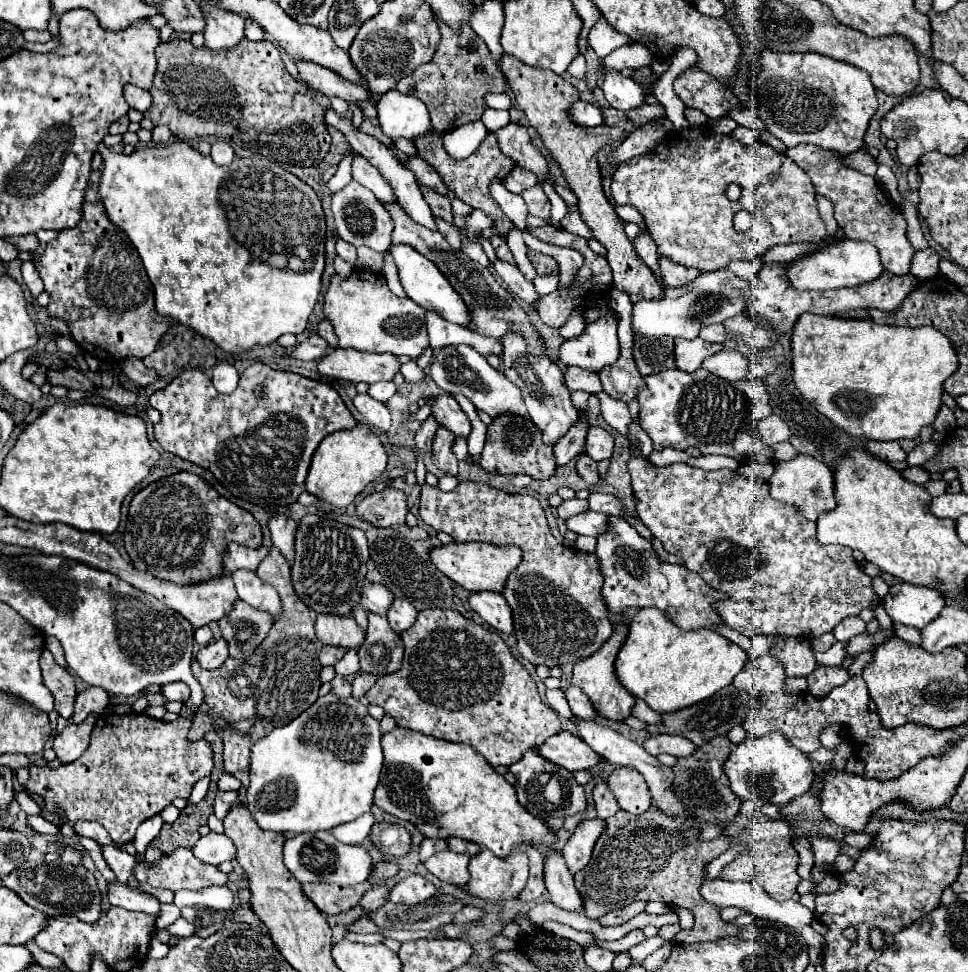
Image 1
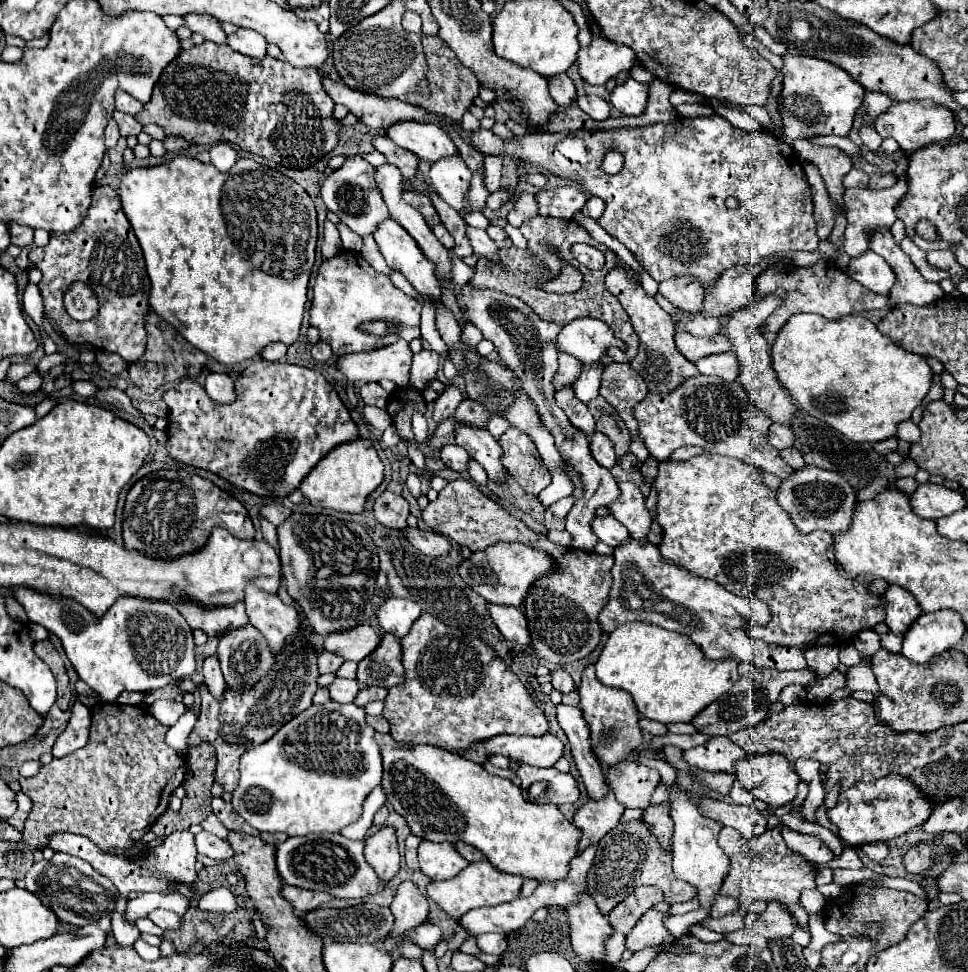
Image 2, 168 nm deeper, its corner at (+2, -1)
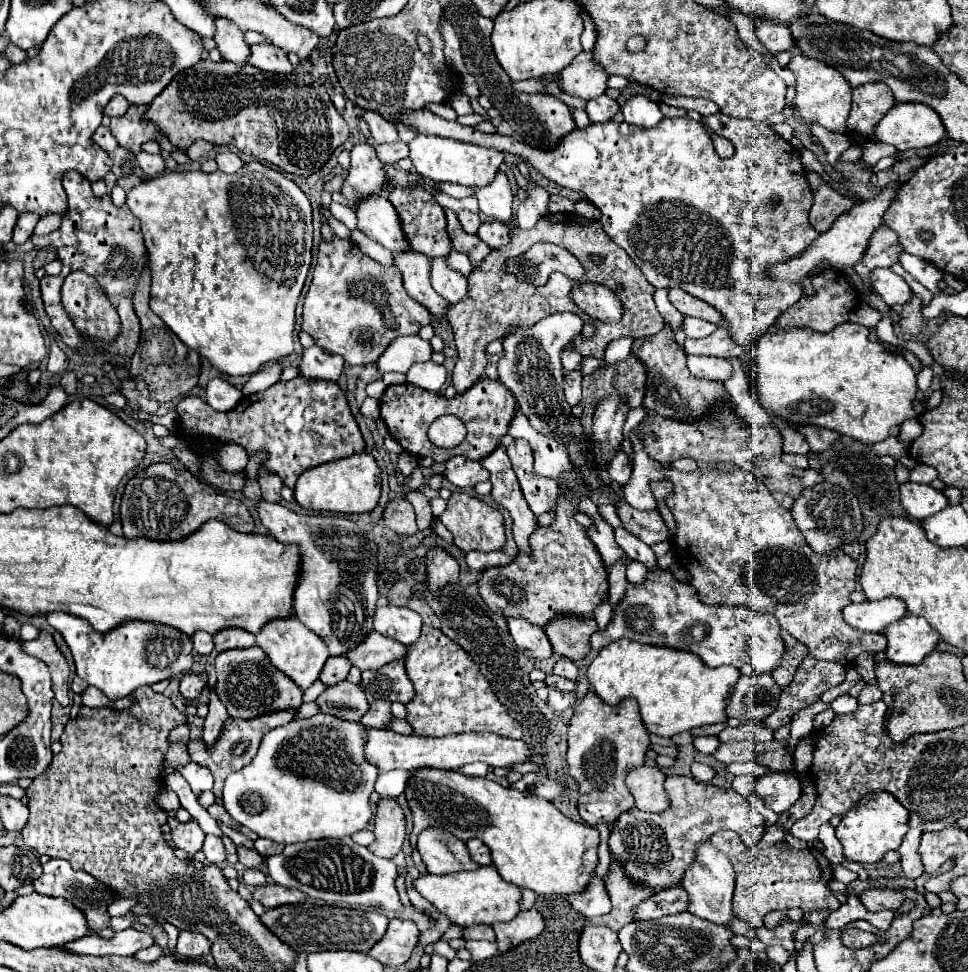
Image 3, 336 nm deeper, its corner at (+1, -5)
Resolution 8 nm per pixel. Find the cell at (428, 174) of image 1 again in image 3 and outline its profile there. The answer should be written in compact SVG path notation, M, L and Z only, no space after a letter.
M365 110L361 114L361 118L367 122L371 134L373 134L373 142L375 144L385 144L385 142L397 142L399 136L397 136L397 130L395 130L395 124L391 120L387 120L385 116L381 114L375 114L371 110Z

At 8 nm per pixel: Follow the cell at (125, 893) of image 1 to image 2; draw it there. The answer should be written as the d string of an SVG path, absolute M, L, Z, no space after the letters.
M154 910L148 914L148 918L164 930L178 930L178 926L182 922L180 916L176 916L174 912L168 912L168 910Z

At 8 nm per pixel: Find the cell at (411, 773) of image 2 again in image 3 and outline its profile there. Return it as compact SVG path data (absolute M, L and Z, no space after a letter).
M421 768L419 774L407 784L405 796L413 810L411 842L415 842L417 834L429 826L439 826L465 842L469 838L479 838L489 846L493 856L493 866L499 870L501 878L515 884L517 888L529 888L535 894L545 894L545 896L551 894L569 896L583 892L597 868L599 830L569 820L549 800L537 796L523 796L519 790L503 788L501 784L491 782L487 778L469 778L439 768Z

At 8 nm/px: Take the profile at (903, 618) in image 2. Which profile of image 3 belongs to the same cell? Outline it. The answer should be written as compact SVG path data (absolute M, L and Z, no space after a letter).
M883 598L877 602L861 602L847 604L843 610L843 618L861 632L879 632L891 622L903 618L907 614L905 604L899 598Z

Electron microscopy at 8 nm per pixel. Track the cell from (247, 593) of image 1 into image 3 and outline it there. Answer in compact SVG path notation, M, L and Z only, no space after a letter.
M295 616L285 620L273 620L263 626L263 630L257 634L257 646L267 654L271 664L287 674L301 690L307 690L319 678L319 672L329 658L325 642L311 630L307 630L307 626L303 626L303 622L299 622Z

